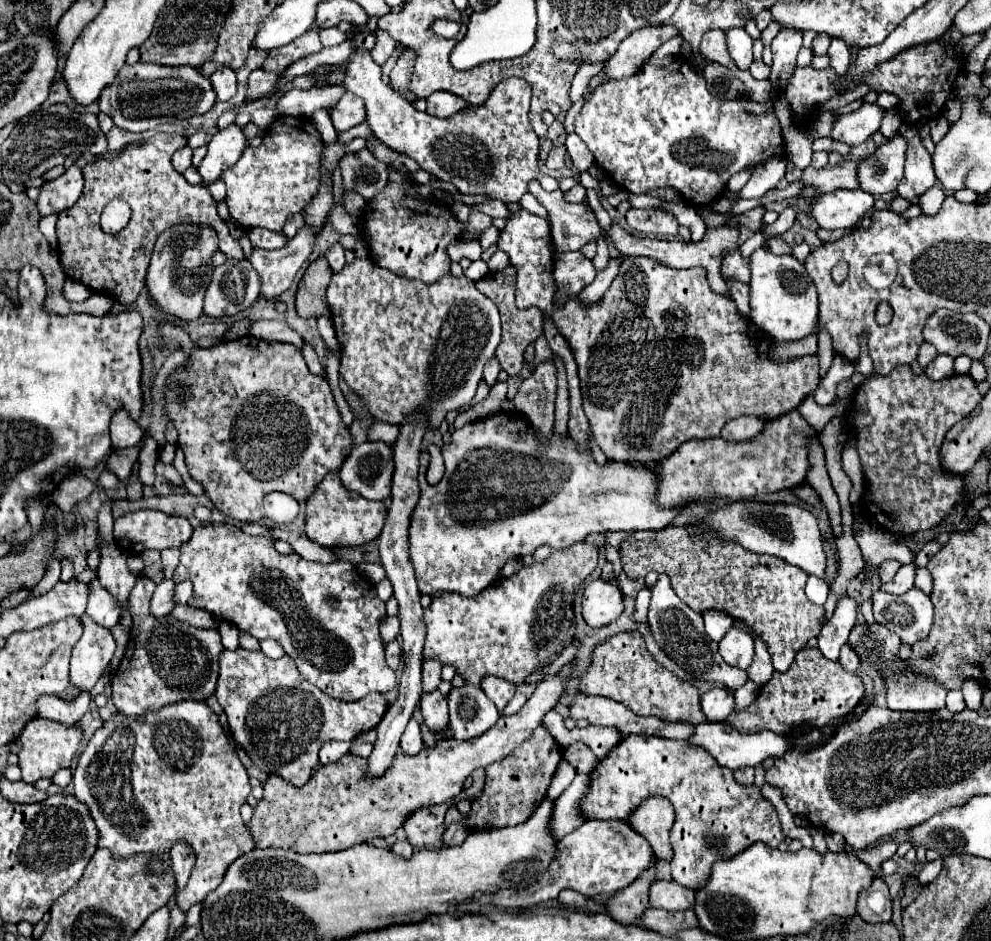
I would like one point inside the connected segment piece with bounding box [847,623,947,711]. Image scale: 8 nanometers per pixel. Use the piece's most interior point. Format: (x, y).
(875, 645)

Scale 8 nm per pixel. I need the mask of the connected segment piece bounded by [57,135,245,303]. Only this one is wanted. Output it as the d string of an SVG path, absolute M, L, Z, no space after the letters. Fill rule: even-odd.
M155 135L141 147L129 147L125 155L113 163L95 161L83 167L85 189L75 207L59 213L57 239L59 239L59 261L67 277L99 289L95 293L113 293L119 303L133 303L145 287L145 275L149 269L151 251L161 231L173 223L207 223L219 235L219 249L229 259L245 259L245 253L237 239L231 237L229 227L217 215L217 203L209 189L203 185L191 185L181 173L173 171L169 159L173 151L187 145L183 135ZM125 199L131 207L131 219L125 229L115 235L105 235L99 225L101 211L107 201ZM117 289L117 291L101 291Z

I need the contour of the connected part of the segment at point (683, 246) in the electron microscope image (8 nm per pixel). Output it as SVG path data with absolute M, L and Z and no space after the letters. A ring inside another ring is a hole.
M613 225L609 231L609 237L613 241L613 245L617 247L617 251L621 255L643 255L643 257L653 257L661 263L667 263L669 267L675 269L687 269L687 267L703 267L707 271L709 277L709 285L713 287L713 291L723 293L729 297L729 293L725 291L725 283L721 279L721 261L725 255L733 253L735 249L739 249L739 225L723 225L717 229L707 229L705 237L701 241L691 241L691 243L683 243L683 241L661 241L661 239L643 239L643 237L633 237L629 235L625 229L621 229L619 225Z

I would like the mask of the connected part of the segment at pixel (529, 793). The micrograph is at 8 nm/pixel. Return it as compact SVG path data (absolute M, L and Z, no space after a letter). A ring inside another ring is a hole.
M539 725L525 743L521 743L509 757L505 757L505 761L497 761L485 769L487 779L483 793L471 803L469 815L463 815L459 813L459 809L449 807L445 815L445 827L453 823L465 823L469 831L489 831L489 829L519 825L521 821L529 819L529 815L547 797L547 787L561 759L563 759L563 751L559 743L549 735L549 731L543 725Z

